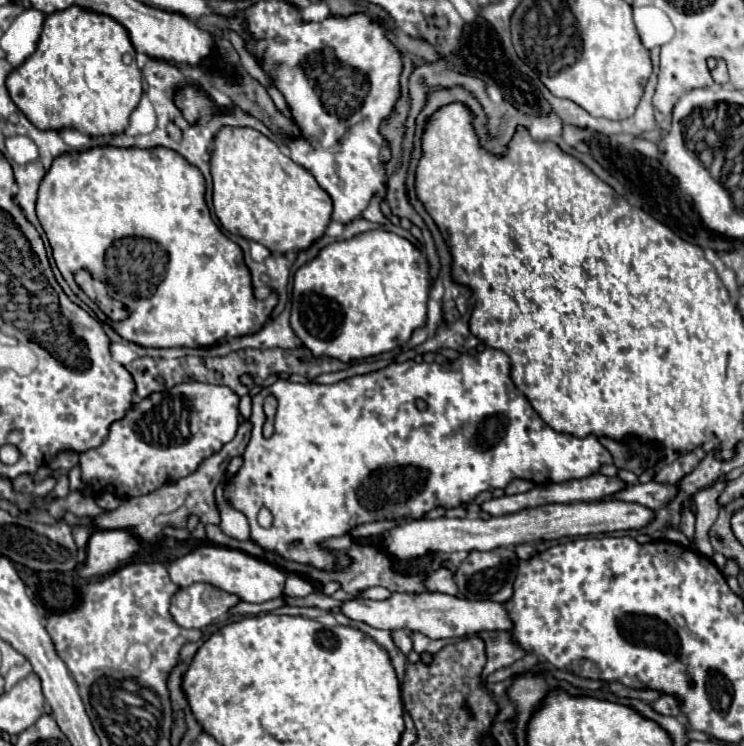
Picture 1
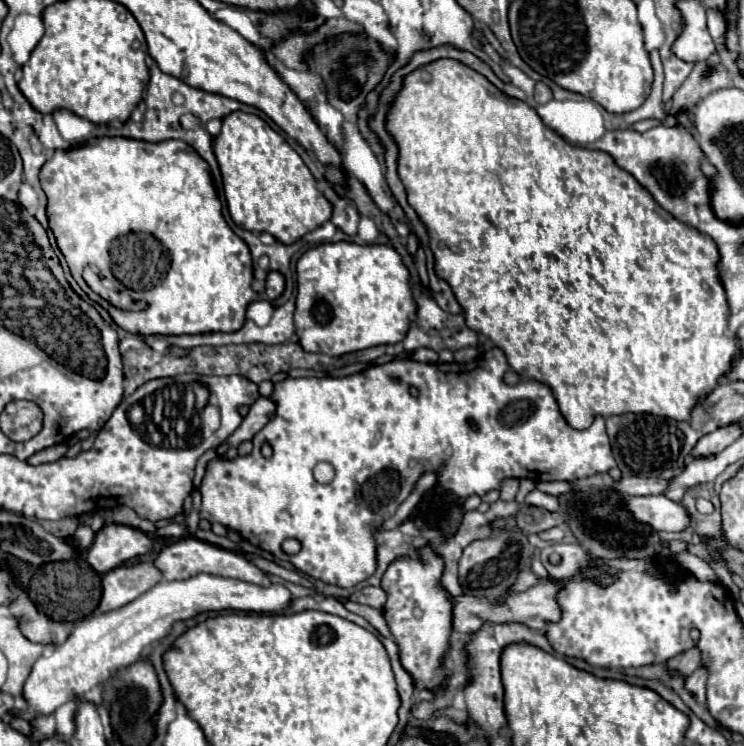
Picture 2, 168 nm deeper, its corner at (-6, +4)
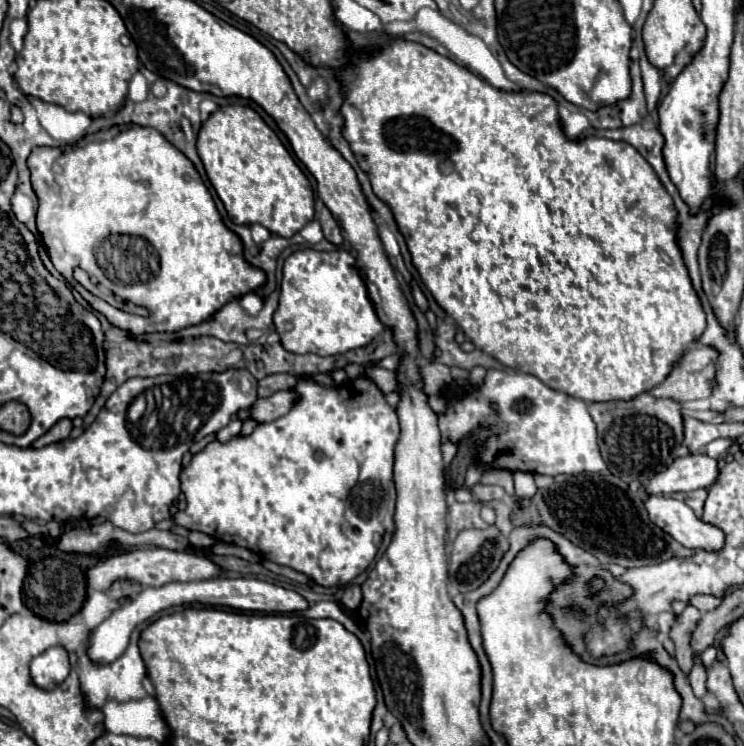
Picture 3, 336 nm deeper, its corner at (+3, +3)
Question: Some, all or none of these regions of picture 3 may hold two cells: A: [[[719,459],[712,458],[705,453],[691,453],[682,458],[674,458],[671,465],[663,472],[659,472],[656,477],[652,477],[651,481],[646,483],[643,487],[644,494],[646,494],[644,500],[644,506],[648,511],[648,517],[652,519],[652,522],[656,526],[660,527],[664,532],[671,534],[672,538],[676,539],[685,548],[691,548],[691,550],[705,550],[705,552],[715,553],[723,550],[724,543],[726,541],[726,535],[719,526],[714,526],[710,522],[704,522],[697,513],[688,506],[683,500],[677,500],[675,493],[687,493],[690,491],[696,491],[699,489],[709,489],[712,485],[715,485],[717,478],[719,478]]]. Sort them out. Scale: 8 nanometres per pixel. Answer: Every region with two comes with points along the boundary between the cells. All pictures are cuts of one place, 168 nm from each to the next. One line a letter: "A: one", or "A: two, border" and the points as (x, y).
A: two, border (646, 496), (651, 493), (670, 494), (673, 496)

